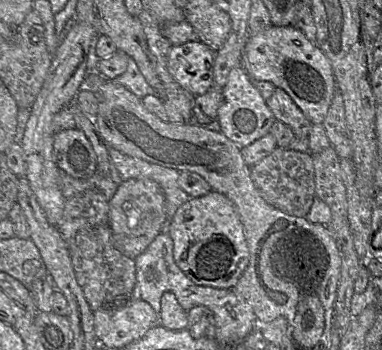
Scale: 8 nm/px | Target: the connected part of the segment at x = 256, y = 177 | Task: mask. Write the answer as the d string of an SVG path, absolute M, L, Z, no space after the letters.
M278 146L260 162L251 166L250 172L256 188L267 202L290 215L308 215L316 198L314 162L310 152Z

